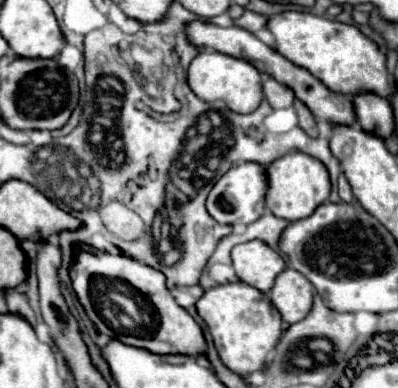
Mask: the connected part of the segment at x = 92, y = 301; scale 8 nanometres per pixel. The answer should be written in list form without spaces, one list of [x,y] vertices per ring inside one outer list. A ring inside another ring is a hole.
[[[83,244],[81,250],[75,254],[75,260],[71,260],[69,264],[69,278],[85,314],[103,334],[113,336],[137,348],[145,348],[155,354],[203,354],[205,352],[205,338],[201,326],[175,302],[175,298],[165,286],[165,276],[159,270],[145,266],[133,258],[101,252],[97,248]],[[107,280],[115,280],[117,286],[127,284],[131,290],[135,290],[135,298],[139,298],[139,308],[143,314],[141,326],[123,328],[107,320],[107,314],[103,310],[109,308],[107,302],[103,300],[103,282],[107,284]]]

